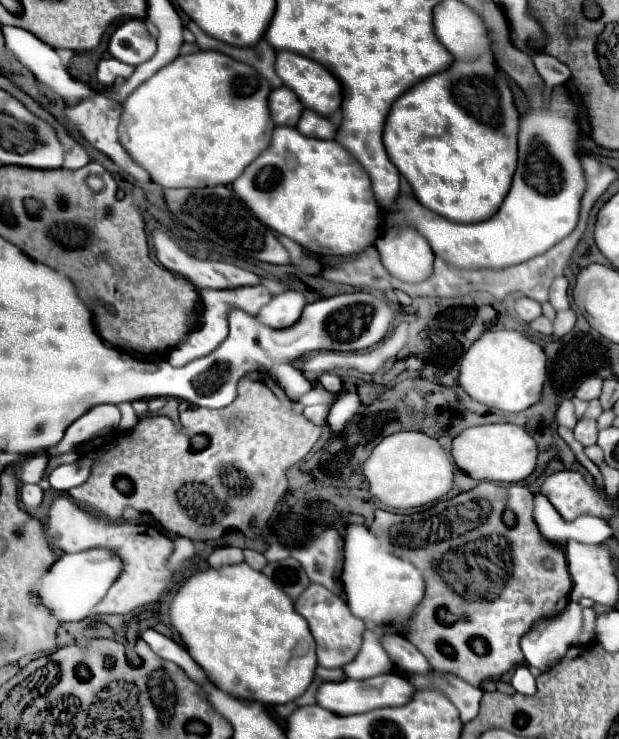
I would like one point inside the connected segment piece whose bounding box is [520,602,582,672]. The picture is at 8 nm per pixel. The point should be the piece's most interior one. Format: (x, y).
(547, 642)

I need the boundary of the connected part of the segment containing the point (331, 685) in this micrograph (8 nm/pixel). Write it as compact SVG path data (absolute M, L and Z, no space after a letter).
M384 674L376 678L368 678L362 682L342 680L342 682L322 682L316 692L316 704L334 712L334 714L360 714L370 712L384 706L402 706L408 704L414 696L414 684L400 674Z

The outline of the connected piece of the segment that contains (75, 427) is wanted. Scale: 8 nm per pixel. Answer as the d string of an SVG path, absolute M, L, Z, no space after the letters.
M102 404L90 408L74 424L68 426L64 438L58 444L58 454L72 452L78 444L115 430L120 422L120 410L112 404Z

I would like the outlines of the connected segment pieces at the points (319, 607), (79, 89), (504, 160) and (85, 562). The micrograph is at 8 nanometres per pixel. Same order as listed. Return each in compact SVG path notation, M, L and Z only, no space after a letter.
M310 584L310 588L306 588L306 592L302 592L302 596L294 602L294 608L300 616L306 618L310 632L316 640L318 666L340 668L354 660L354 656L358 654L360 644L362 644L364 622L360 618L352 616L348 604L340 596L336 596L334 592L330 592L328 588L320 586L320 584Z
M4 26L2 32L4 32L4 38L6 38L6 48L14 54L14 58L16 58L24 68L28 68L40 84L44 84L46 88L50 88L50 90L52 90L54 94L58 94L64 102L68 102L68 100L78 100L78 102L82 102L82 100L94 98L94 96L98 94L98 92L94 92L88 84L84 84L84 82L80 82L80 80L74 80L74 78L68 74L66 66L62 64L60 56L56 54L56 50L50 48L48 44L44 44L42 40L38 40L34 34L26 32L26 30L22 30L22 28L14 28L14 26Z
M482 54L476 56L472 60L454 60L452 66L444 72L438 72L434 76L428 76L426 80L418 82L416 86L412 86L406 94L402 94L390 108L386 124L384 124L384 146L386 152L390 156L390 160L394 162L394 166L398 168L398 172L408 180L408 184L412 186L414 196L418 198L418 202L422 206L426 206L428 210L444 216L446 220L452 222L462 222L462 224L470 224L470 222L482 222L486 218L490 218L502 204L506 192L510 190L512 184L512 176L516 172L516 160L518 160L518 148L516 148L516 140L518 140L518 110L514 106L514 98L512 98L512 90L508 84L508 78L504 72L500 72L494 64L494 58L490 54Z
M102 548L86 550L86 552L78 552L78 554L64 554L42 576L42 580L38 584L40 602L60 622L84 620L90 614L90 610L104 598L104 594L108 592L112 582L118 578L120 570L122 570L120 558L116 558L112 552L102 550Z

